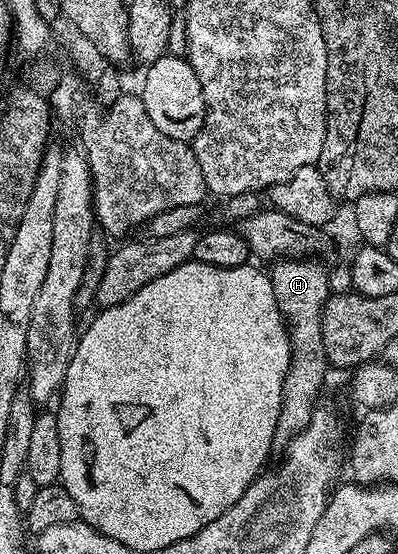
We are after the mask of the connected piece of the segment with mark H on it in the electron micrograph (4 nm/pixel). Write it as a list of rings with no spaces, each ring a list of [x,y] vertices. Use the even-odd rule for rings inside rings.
[[[283,257],[271,267],[274,268],[269,268],[268,274],[272,293],[276,293],[276,305],[290,334],[290,368],[284,377],[282,408],[274,434],[275,448],[285,449],[308,425],[319,402],[318,390],[326,383],[328,364],[322,336],[322,306],[330,300],[332,288],[325,269],[313,258]]]

